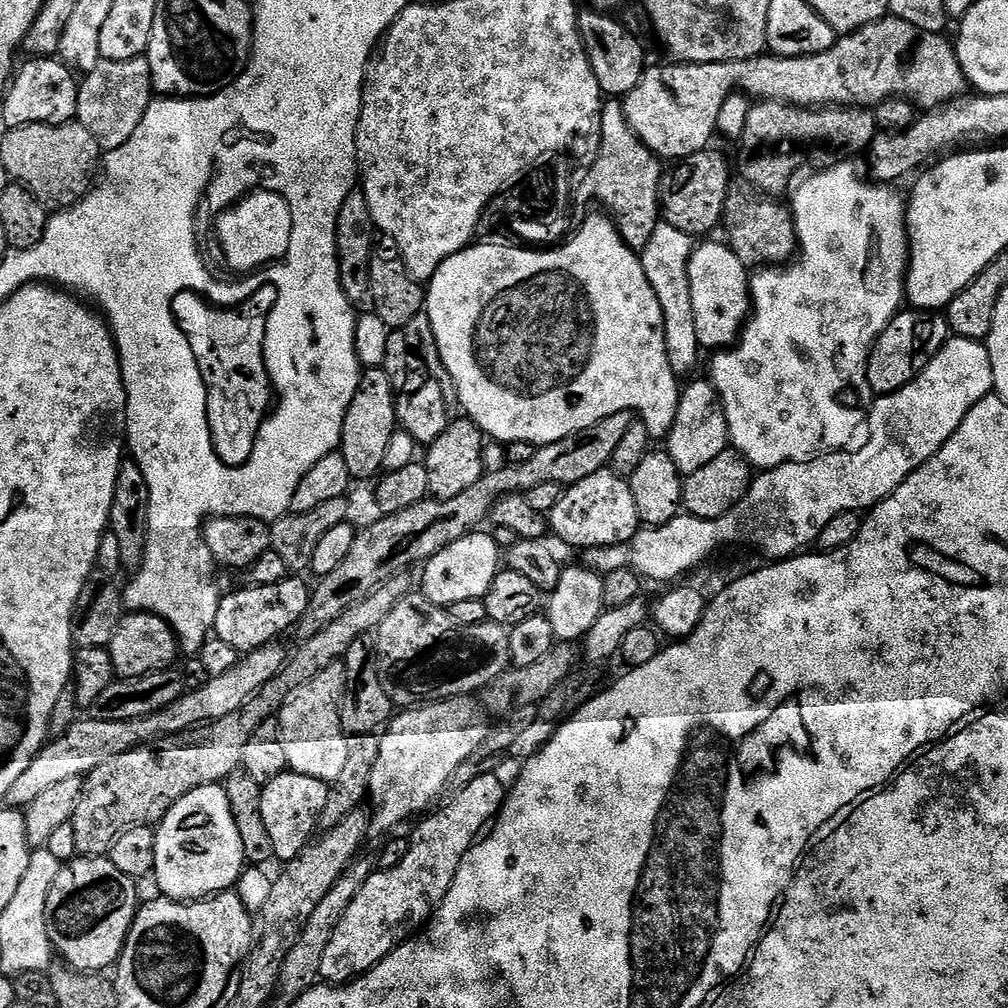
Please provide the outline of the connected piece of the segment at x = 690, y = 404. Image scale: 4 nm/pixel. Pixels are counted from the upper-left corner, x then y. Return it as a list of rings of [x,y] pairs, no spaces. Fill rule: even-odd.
[[[711,379],[696,380],[688,389],[681,391],[678,405],[671,421],[672,429],[666,438],[666,451],[674,458],[674,466],[678,466],[680,475],[685,477],[694,474],[706,462],[714,462],[718,454],[729,451],[728,423],[724,407],[720,405],[720,396]]]

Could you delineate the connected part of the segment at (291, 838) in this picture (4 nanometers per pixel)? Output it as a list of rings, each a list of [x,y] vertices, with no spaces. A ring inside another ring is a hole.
[[[291,770],[282,773],[262,787],[262,822],[270,833],[273,857],[280,862],[294,859],[307,848],[320,823],[322,810],[326,810],[329,785]]]

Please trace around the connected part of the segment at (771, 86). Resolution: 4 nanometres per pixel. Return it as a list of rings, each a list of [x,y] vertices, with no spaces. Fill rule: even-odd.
[[[887,15],[883,20],[862,26],[856,32],[841,35],[830,50],[813,56],[774,56],[761,54],[753,60],[731,60],[721,64],[682,64],[668,62],[665,68],[649,67],[644,77],[623,97],[624,113],[641,142],[664,162],[679,162],[690,154],[703,152],[712,136],[717,135],[718,114],[722,102],[733,94],[743,93],[753,101],[783,100],[785,104],[805,106],[875,106],[884,100],[902,96],[921,110],[939,108],[965,95],[966,77],[956,49],[947,35],[926,32],[910,22]]]

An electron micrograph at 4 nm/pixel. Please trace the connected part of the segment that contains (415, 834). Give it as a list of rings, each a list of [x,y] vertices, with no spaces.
[[[487,772],[455,795],[445,808],[437,807],[419,821],[421,824],[407,837],[406,858],[393,868],[373,871],[366,886],[358,890],[358,898],[346,906],[346,914],[342,914],[342,922],[338,922],[334,938],[330,938],[330,946],[326,946],[326,954],[322,954],[321,981],[332,986],[351,984],[431,921],[466,854],[504,809],[506,789],[498,782],[495,772]]]

